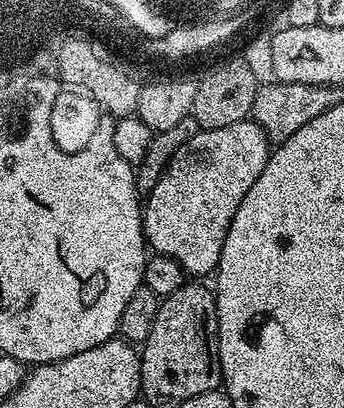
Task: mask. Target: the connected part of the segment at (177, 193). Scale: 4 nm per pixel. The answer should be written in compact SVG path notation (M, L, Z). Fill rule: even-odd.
M245 120L238 124L226 124L226 128L214 128L213 130L199 130L197 134L190 140L186 140L186 144L182 144L182 148L178 148L178 152L174 152L174 156L169 160L167 168L162 172L162 176L158 180L158 184L154 184L154 188L146 196L146 201L142 206L142 217L144 219L144 237L147 245L152 246L157 255L172 257L188 276L200 276L196 274L211 275L215 271L216 266L220 262L220 253L222 252L222 244L226 240L226 232L230 232L230 224L234 220L234 212L238 212L238 204L242 204L242 196L246 196L246 192L250 192L254 180L258 180L258 176L262 176L262 168L266 168L266 160L270 153L270 143L268 133L259 126L257 122Z

